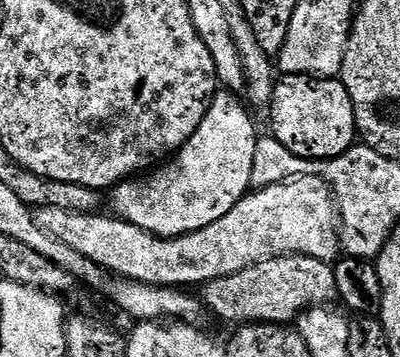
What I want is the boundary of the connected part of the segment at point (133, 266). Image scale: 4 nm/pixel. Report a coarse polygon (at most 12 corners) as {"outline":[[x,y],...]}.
{"outline":[[332,187],[252,190],[222,220],[158,238],[41,206],[54,240],[109,274],[200,288],[291,254],[342,254]]}

